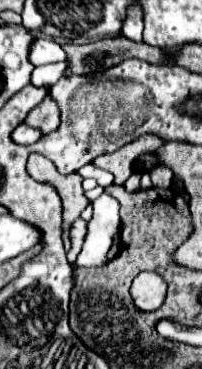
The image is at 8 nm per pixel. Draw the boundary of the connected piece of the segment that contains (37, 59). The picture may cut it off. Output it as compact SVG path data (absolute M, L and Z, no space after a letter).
M38 38L30 48L30 62L34 66L42 66L42 64L50 64L50 62L62 62L66 58L68 56L62 50L62 46L50 38Z

